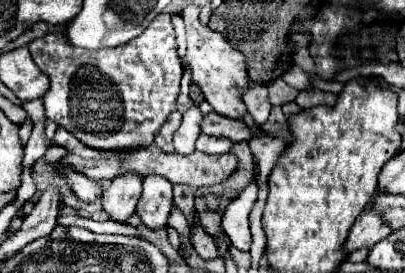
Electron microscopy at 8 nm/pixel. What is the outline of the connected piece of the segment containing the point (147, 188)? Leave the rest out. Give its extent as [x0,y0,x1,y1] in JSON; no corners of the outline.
[136,176,174,228]

